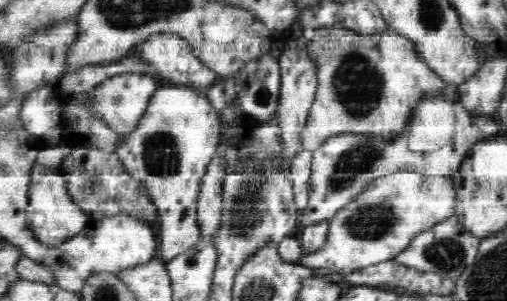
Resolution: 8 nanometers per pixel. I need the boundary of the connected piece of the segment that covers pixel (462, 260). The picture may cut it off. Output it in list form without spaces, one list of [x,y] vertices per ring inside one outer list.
[[[454,215],[432,226],[429,230],[421,231],[416,238],[413,239],[408,249],[401,251],[393,260],[403,266],[413,267],[416,270],[434,272],[445,278],[455,279],[465,270],[466,266],[472,265],[477,258],[477,251],[480,247],[481,238],[470,233]]]

